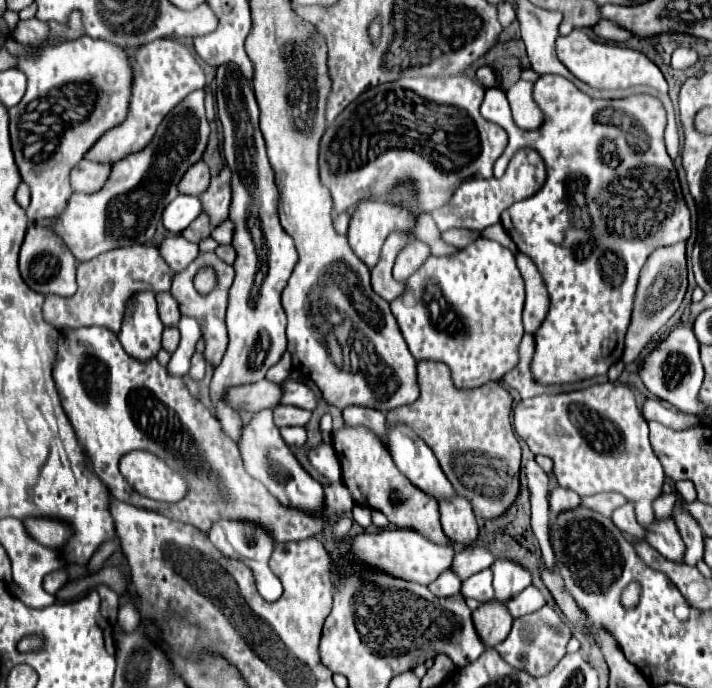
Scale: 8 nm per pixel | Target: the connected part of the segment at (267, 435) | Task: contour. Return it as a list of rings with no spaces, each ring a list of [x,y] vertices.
[[[271,409],[259,411],[253,417],[253,421],[249,421],[243,427],[243,435],[241,435],[241,441],[239,441],[239,451],[241,451],[247,473],[253,475],[255,479],[259,479],[283,507],[307,511],[307,513],[313,513],[313,515],[325,511],[325,493],[323,493],[321,483],[315,481],[299,465],[299,461],[293,457],[287,443],[279,435],[279,427],[273,423]]]

